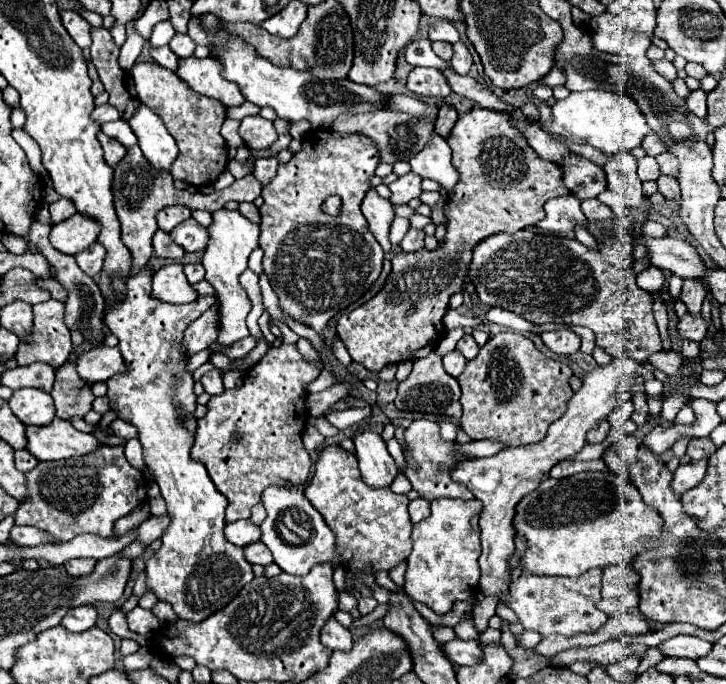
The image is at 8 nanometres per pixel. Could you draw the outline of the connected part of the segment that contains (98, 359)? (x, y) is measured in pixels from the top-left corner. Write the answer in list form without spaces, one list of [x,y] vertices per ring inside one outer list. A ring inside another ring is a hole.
[[[96,347],[78,359],[78,373],[88,383],[108,381],[124,371],[128,371],[128,367],[118,347]]]

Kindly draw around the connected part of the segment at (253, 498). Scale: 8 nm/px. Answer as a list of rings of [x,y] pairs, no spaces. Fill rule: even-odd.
[[[276,345],[272,347],[250,371],[246,371],[244,385],[240,389],[228,389],[222,395],[210,397],[206,403],[208,413],[198,421],[196,441],[192,447],[192,459],[204,463],[212,483],[216,489],[228,499],[226,509],[226,521],[238,521],[238,519],[250,519],[250,509],[260,503],[260,497],[266,487],[280,485],[284,487],[290,483],[292,487],[298,487],[308,481],[310,475],[310,455],[302,445],[302,431],[306,427],[306,385],[314,381],[320,375],[322,367],[316,363],[306,361],[296,345]],[[240,431],[242,439],[236,443],[234,433]]]

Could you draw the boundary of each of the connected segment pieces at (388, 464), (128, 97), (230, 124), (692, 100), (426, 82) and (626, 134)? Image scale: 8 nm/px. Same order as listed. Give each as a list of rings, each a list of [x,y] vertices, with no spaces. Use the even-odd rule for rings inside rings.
[[[362,431],[356,433],[352,441],[362,479],[370,487],[388,487],[398,475],[398,469],[386,449],[384,439],[374,431]]]
[[[92,29],[92,65],[96,67],[96,73],[110,95],[110,103],[120,111],[122,119],[128,119],[140,101],[136,97],[130,75],[124,73],[118,65],[118,53],[120,49],[114,45],[110,31]]]
[[[226,119],[224,125],[222,125],[222,137],[224,137],[226,143],[228,143],[230,147],[234,147],[234,149],[238,149],[238,147],[244,143],[242,137],[238,135],[238,125],[240,125],[240,121],[234,121],[234,119]]]
[[[700,89],[700,91],[690,93],[690,97],[686,99],[686,105],[688,105],[688,111],[698,115],[700,119],[706,119],[706,115],[708,115],[708,109],[706,109],[706,91]]]
[[[414,67],[408,77],[408,89],[416,95],[428,97],[448,97],[452,93],[444,73],[432,67]]]
[[[602,89],[570,93],[566,99],[554,101],[550,105],[550,113],[552,113],[550,123],[542,125],[544,131],[560,139],[566,139],[570,143],[592,145],[608,155],[620,153],[620,151],[632,151],[634,147],[640,147],[642,137],[652,131],[646,125],[646,119],[640,113],[634,99],[612,93],[612,91],[602,91]]]

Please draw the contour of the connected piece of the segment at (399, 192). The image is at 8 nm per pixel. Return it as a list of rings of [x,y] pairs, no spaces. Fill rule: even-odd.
[[[408,173],[404,177],[398,177],[394,183],[388,185],[388,189],[392,191],[390,201],[392,205],[408,205],[408,201],[420,197],[422,189],[420,189],[420,177],[414,173]]]

